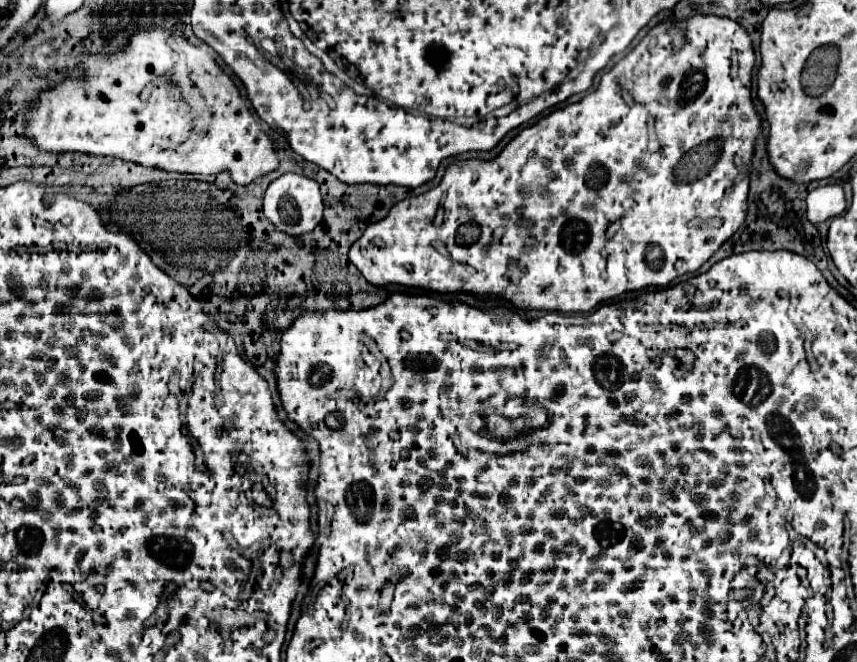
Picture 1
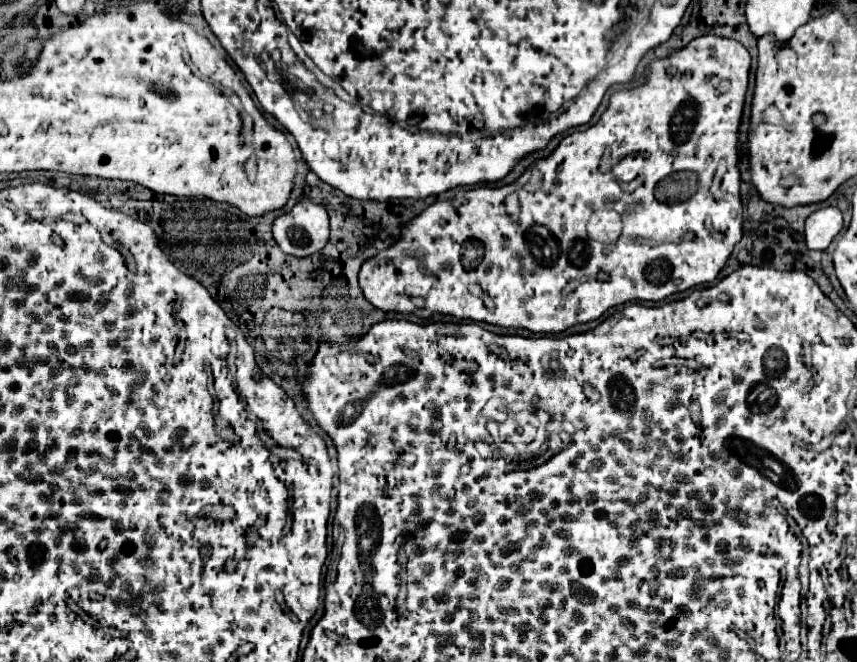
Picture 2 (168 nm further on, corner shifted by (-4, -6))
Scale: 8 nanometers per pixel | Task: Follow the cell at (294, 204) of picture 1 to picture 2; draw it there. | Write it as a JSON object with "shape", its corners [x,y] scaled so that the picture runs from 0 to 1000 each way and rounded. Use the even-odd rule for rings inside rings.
{"shape":[[[349,302],[319,332],[319,360],[333,384],[363,387],[384,363],[382,317],[365,302]]]}

